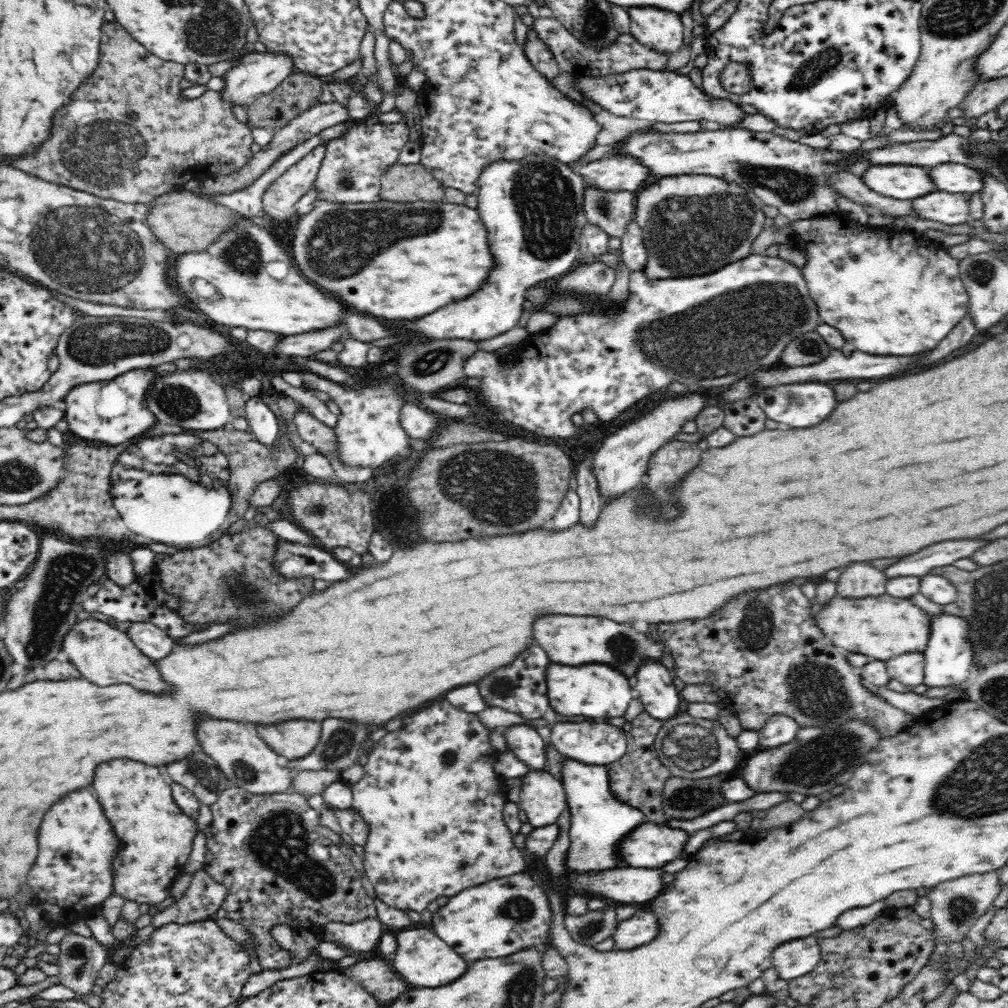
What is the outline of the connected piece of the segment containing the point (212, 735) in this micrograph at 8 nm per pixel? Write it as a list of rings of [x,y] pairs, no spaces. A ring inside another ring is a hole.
[[[202,716],[198,722],[198,742],[216,762],[231,786],[242,787],[252,794],[290,792],[290,782],[295,774],[287,768],[287,759],[274,753],[257,735],[252,724],[246,726],[240,722],[212,720],[210,716]]]

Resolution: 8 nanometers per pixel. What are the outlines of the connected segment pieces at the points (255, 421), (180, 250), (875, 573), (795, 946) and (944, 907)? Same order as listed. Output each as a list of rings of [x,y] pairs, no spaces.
[[[260,396],[250,397],[245,403],[246,421],[252,428],[253,435],[265,445],[271,446],[278,434],[276,414],[264,403]]]
[[[178,190],[163,194],[148,206],[150,210],[145,219],[146,227],[162,242],[166,251],[174,256],[206,250],[222,232],[226,232],[234,224],[238,216],[220,204],[200,198],[192,190]]]
[[[854,562],[844,568],[838,580],[838,594],[846,598],[862,598],[862,596],[880,596],[886,590],[886,576],[882,570],[866,564]]]
[[[814,936],[798,938],[797,940],[784,942],[774,949],[771,954],[772,965],[779,972],[779,977],[789,981],[808,974],[820,962],[821,950],[818,946],[819,939]]]
[[[996,871],[955,878],[932,887],[926,896],[931,903],[930,919],[933,926],[930,931],[934,933],[934,946],[942,943],[948,948],[950,944],[961,943],[968,938],[974,922],[992,906],[999,893],[1000,880]]]

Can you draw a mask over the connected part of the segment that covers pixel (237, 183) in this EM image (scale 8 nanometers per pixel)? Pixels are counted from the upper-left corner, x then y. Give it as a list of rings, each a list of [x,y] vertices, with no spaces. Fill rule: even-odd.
[[[324,102],[313,106],[302,112],[302,114],[299,114],[296,118],[293,118],[286,126],[284,126],[284,128],[275,131],[272,142],[264,147],[261,152],[254,154],[254,160],[252,160],[246,168],[242,168],[242,170],[236,172],[234,176],[206,178],[206,180],[202,182],[202,190],[203,192],[209,192],[210,194],[228,194],[249,187],[249,185],[252,185],[259,177],[261,177],[272,164],[275,164],[275,160],[280,159],[280,157],[288,150],[301,144],[301,142],[306,142],[306,140],[312,138],[314,134],[322,132],[324,128],[332,128],[332,126],[336,126],[336,124],[348,121],[354,120],[349,115],[348,107],[339,102]]]

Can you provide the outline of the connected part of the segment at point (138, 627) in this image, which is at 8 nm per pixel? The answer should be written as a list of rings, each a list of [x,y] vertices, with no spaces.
[[[136,622],[128,628],[127,636],[152,661],[164,660],[176,648],[176,642],[152,623]]]

